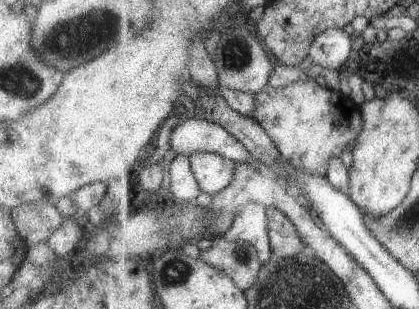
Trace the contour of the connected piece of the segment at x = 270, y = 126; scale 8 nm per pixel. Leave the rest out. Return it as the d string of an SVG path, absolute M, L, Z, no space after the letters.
M310 77L305 81L298 81L290 86L277 89L268 85L256 97L257 109L253 116L260 126L272 138L280 149L284 158L298 169L302 169L318 176L327 176L331 158L342 156L346 150L352 152L356 141L364 128L364 117L352 98L343 96L340 91L328 88L319 78Z

